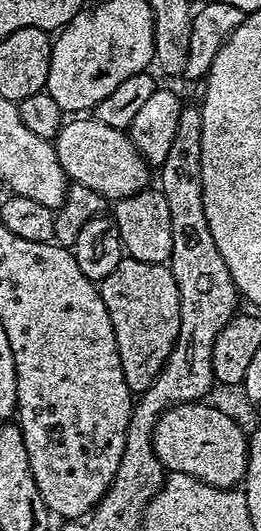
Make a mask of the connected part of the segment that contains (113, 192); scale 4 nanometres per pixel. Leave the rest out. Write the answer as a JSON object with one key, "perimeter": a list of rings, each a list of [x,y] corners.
{"perimeter":[[[73,117],[62,122],[55,138],[59,165],[73,183],[95,189],[107,201],[131,197],[150,186],[151,168],[125,131],[111,129],[95,117]]]}

